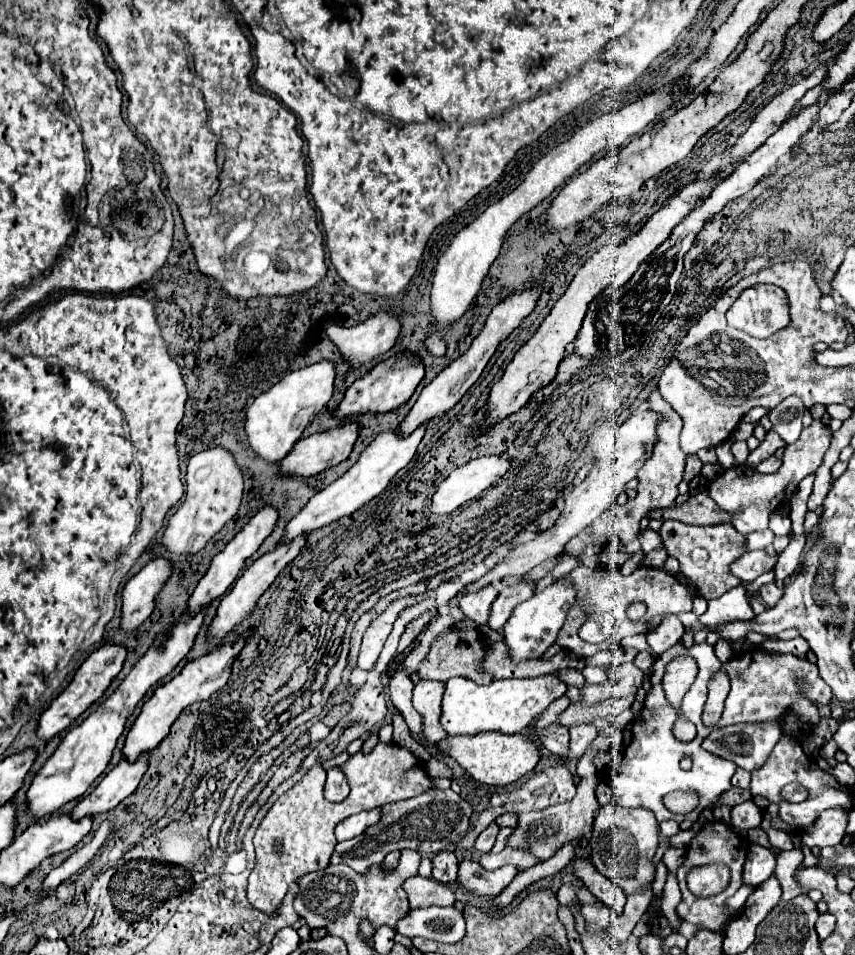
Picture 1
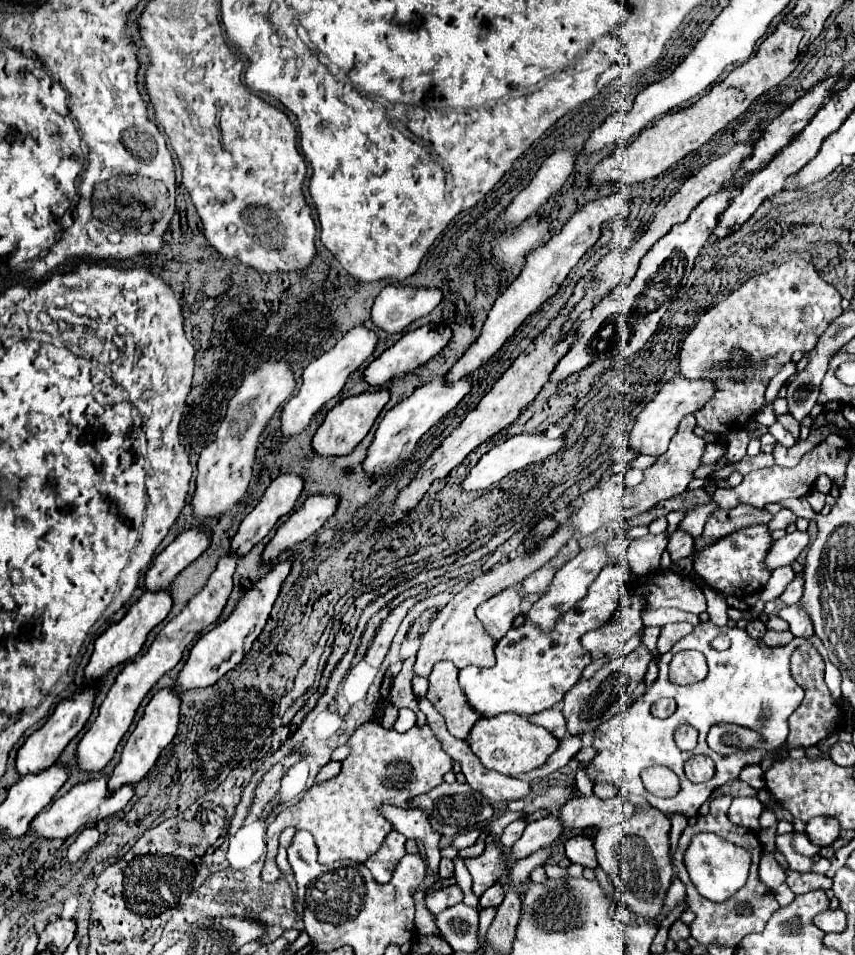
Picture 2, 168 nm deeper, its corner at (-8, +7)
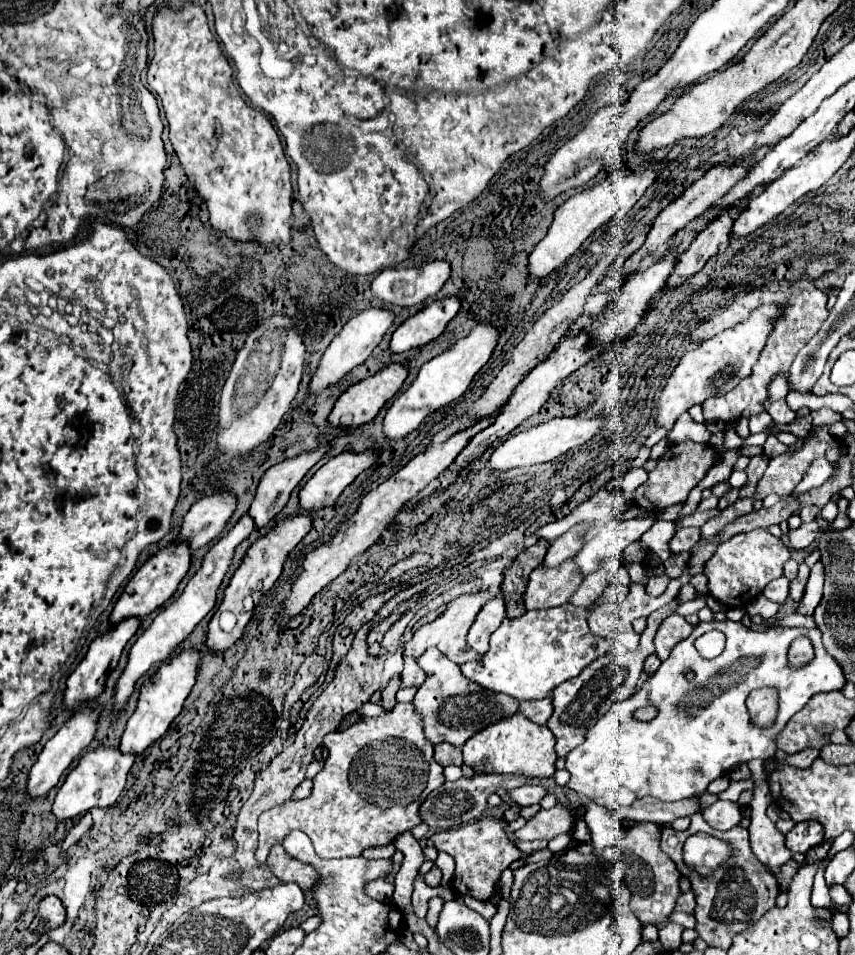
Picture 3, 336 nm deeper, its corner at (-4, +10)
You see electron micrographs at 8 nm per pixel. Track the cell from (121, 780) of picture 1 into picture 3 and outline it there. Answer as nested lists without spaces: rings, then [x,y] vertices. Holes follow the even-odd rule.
[[[182,652],[176,658],[164,662],[164,666],[158,668],[158,672],[150,678],[150,684],[144,684],[140,690],[140,698],[138,698],[138,706],[134,710],[134,714],[130,716],[126,730],[122,734],[122,742],[120,742],[120,750],[124,754],[132,754],[138,756],[142,754],[148,746],[152,746],[156,740],[160,740],[170,724],[174,722],[174,718],[180,714],[184,700],[188,698],[194,682],[196,682],[196,670],[198,670],[198,660],[200,656],[196,652]]]

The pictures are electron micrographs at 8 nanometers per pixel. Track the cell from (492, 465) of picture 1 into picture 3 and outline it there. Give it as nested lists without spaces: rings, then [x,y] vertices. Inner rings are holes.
[[[554,418],[548,420],[540,426],[522,430],[518,434],[510,434],[490,456],[488,466],[492,470],[512,470],[518,466],[532,466],[532,464],[540,464],[540,462],[550,462],[554,458],[558,458],[560,454],[568,452],[570,448],[576,448],[584,442],[588,442],[594,434],[600,432],[600,428],[604,426],[602,418]]]

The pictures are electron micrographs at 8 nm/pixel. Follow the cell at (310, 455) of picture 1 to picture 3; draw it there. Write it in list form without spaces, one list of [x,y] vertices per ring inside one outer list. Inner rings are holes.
[[[392,364],[384,370],[380,370],[378,374],[350,386],[334,404],[330,416],[328,416],[328,424],[332,428],[346,428],[346,430],[352,430],[352,428],[358,428],[358,426],[364,426],[368,424],[376,414],[378,410],[400,390],[402,382],[406,380],[408,376],[408,368],[404,364]]]

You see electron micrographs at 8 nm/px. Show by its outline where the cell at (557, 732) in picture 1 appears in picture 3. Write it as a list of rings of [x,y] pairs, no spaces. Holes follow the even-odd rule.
[[[542,698],[542,700],[534,700],[534,702],[520,702],[520,712],[536,724],[546,724],[552,716],[552,698]]]

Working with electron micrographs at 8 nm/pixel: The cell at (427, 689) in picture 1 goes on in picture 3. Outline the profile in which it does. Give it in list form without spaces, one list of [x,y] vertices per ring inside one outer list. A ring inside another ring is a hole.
[[[426,650],[418,658],[418,664],[424,668],[426,680],[414,696],[414,706],[424,716],[426,738],[434,744],[448,742],[452,746],[464,746],[464,742],[472,738],[478,730],[518,710],[518,702],[506,698],[506,694],[494,694],[490,690],[482,690],[482,686],[474,682],[470,684],[470,680],[462,676],[458,666],[452,660],[448,660],[440,650]]]

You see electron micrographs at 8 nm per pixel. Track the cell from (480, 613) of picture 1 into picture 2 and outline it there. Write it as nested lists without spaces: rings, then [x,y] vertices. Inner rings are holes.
[[[516,587],[504,589],[476,609],[476,617],[482,621],[486,633],[494,639],[494,643],[498,643],[512,627],[516,615],[520,615],[520,593]]]

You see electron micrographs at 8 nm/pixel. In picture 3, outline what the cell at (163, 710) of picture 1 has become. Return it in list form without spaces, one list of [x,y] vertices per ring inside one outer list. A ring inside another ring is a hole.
[[[298,514],[298,516],[286,518],[284,522],[278,522],[278,524],[286,524],[286,530],[282,526],[276,526],[270,534],[266,534],[264,538],[254,542],[248,548],[242,566],[234,572],[228,588],[224,590],[224,600],[218,606],[218,610],[214,612],[214,616],[212,616],[210,624],[208,624],[206,640],[204,640],[206,648],[210,650],[210,654],[222,654],[234,642],[238,642],[242,638],[244,628],[246,628],[246,624],[250,622],[250,618],[254,614],[254,608],[258,606],[258,602],[264,596],[264,592],[268,592],[274,586],[274,582],[280,578],[286,556],[308,534],[308,530],[312,526],[312,518],[308,514]]]

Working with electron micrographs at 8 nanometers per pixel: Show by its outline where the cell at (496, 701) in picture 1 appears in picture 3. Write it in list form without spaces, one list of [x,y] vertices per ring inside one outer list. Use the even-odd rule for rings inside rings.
[[[562,604],[562,606],[550,608],[550,610],[530,610],[514,620],[504,618],[502,626],[492,634],[490,648],[484,654],[484,658],[480,662],[466,662],[460,666],[460,670],[468,680],[480,684],[482,688],[508,694],[518,702],[546,698],[560,682],[566,682],[566,680],[578,676],[592,660],[596,660],[598,656],[602,656],[608,650],[608,642],[590,632],[588,616],[590,616],[590,608],[586,608],[586,606]]]

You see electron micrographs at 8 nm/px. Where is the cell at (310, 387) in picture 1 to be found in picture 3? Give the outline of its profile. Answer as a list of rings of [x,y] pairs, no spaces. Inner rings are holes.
[[[368,308],[368,310],[360,312],[358,316],[350,318],[344,324],[344,328],[340,330],[340,334],[328,344],[328,348],[326,348],[326,352],[324,352],[324,356],[322,356],[322,360],[320,360],[316,372],[314,372],[312,380],[310,380],[310,384],[308,384],[308,396],[316,396],[322,390],[338,384],[352,368],[360,366],[372,354],[372,350],[380,344],[382,336],[386,334],[388,326],[392,324],[392,318],[394,316],[384,308]]]

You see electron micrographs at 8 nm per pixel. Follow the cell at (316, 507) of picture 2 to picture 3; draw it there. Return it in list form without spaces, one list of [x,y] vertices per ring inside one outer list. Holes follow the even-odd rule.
[[[378,452],[372,454],[338,454],[330,458],[300,490],[300,508],[304,512],[316,512],[332,506],[342,490],[354,482],[354,478],[368,470],[376,462]]]

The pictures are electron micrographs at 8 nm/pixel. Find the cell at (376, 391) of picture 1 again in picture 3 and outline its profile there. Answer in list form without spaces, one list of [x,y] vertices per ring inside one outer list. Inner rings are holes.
[[[444,298],[428,304],[424,310],[420,310],[402,326],[396,328],[390,340],[390,352],[414,350],[436,340],[446,330],[448,322],[456,316],[458,308],[460,308],[458,298]]]

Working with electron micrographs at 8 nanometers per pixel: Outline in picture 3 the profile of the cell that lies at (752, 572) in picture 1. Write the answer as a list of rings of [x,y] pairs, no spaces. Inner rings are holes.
[[[810,522],[810,524],[802,524],[800,528],[796,530],[790,530],[788,532],[788,542],[790,542],[790,548],[808,548],[812,546],[812,542],[816,540],[816,532],[820,530],[818,522]]]

